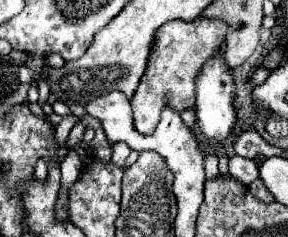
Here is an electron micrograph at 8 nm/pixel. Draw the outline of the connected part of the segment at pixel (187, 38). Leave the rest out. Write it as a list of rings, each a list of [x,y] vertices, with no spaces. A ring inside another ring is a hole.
[[[200,16],[192,22],[172,20],[156,30],[146,72],[132,96],[132,110],[134,110],[134,126],[142,134],[152,134],[158,120],[160,108],[164,104],[172,104],[178,112],[184,108],[192,108],[194,104],[194,78],[198,68],[214,56],[226,40],[226,24],[216,18]]]

